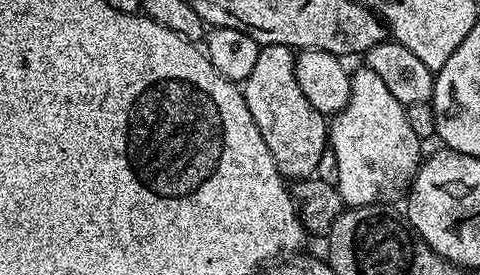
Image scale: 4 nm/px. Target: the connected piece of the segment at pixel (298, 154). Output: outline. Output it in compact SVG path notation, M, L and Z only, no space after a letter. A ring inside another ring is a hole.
M263 44L256 54L256 67L252 69L252 74L241 85L242 97L246 100L248 110L276 162L279 172L287 181L297 182L313 177L318 168L318 163L322 160L322 155L328 152L328 120L321 116L304 98L304 90L300 90L300 82L294 73L294 61L296 59L295 49L279 44Z

